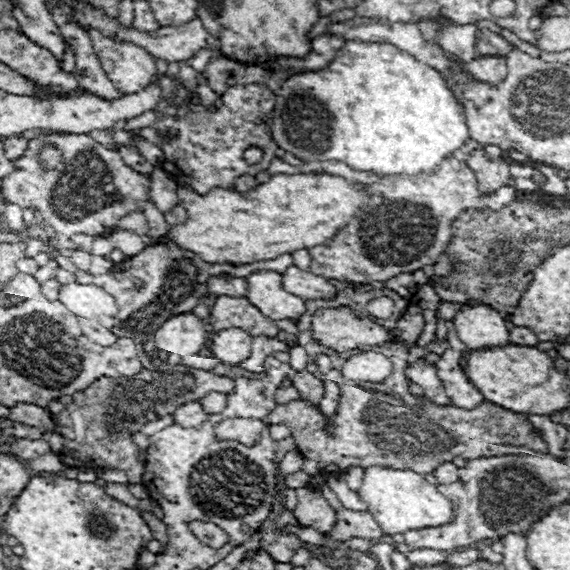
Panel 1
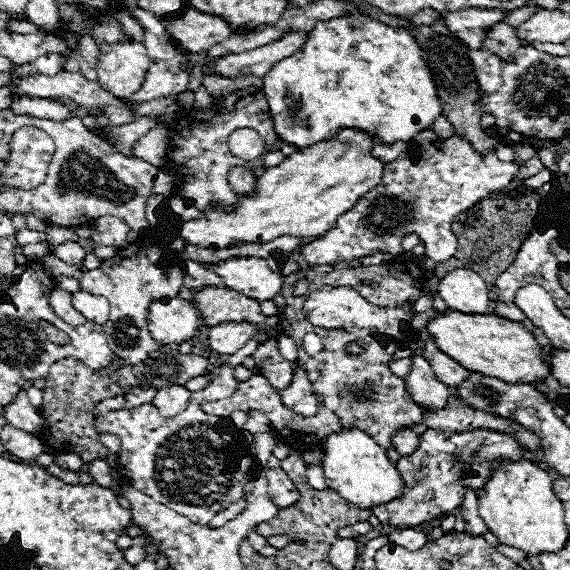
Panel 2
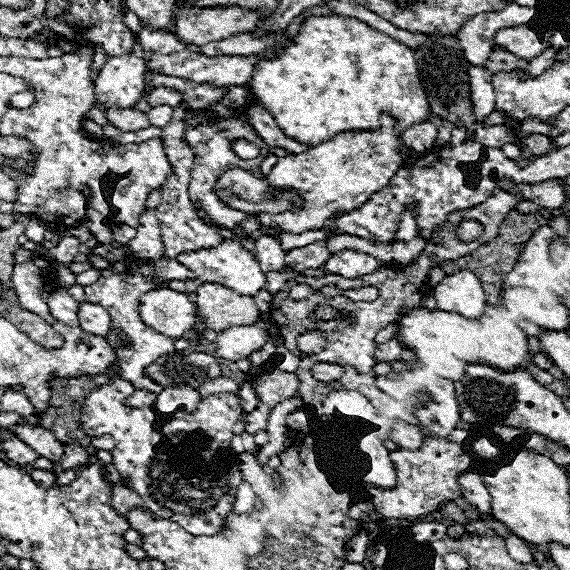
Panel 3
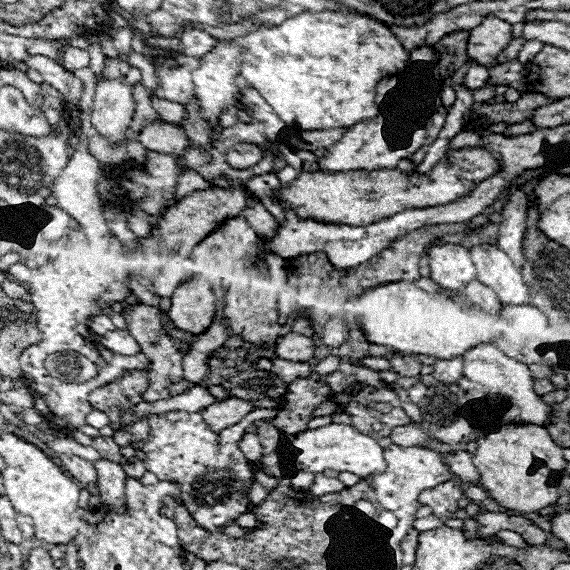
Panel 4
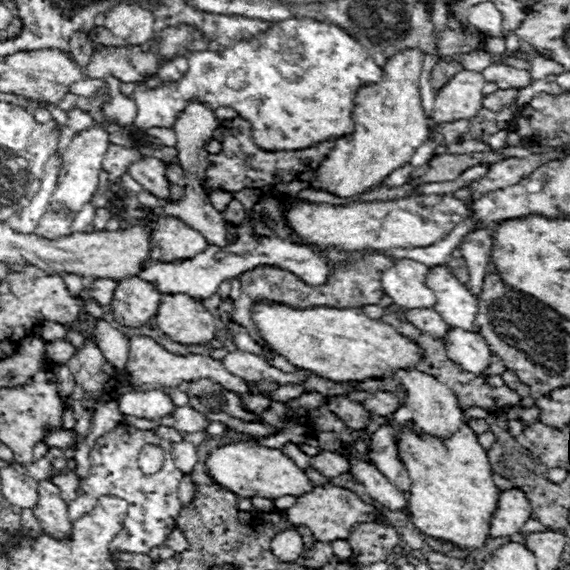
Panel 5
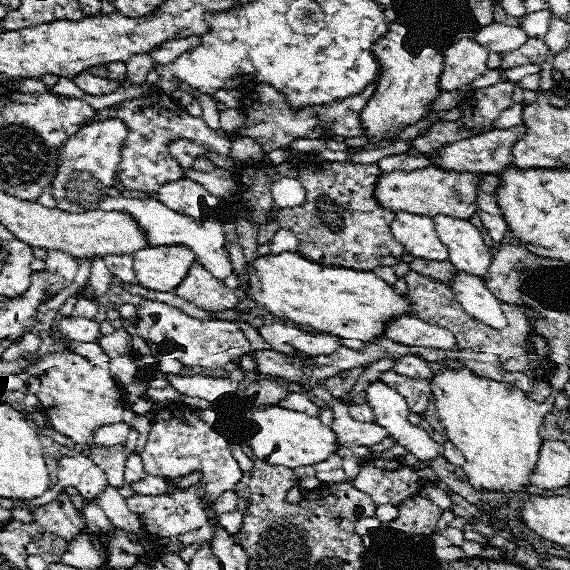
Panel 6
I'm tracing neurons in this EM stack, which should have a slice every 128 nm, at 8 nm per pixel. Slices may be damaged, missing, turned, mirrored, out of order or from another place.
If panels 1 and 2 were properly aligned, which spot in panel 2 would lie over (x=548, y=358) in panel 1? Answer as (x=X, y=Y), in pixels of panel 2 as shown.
(x=540, y=336)

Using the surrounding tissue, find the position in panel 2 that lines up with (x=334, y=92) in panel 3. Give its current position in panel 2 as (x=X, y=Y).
(x=334, y=81)

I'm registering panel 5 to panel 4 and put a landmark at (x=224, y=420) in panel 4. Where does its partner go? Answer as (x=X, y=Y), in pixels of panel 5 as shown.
(x=161, y=429)

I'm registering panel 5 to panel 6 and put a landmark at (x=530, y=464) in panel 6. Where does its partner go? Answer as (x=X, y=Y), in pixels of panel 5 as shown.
(x=478, y=502)

